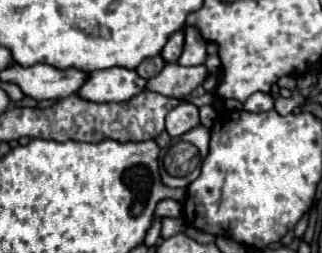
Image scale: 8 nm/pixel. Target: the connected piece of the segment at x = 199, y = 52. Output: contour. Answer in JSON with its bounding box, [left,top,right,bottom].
[178,28,206,66]

